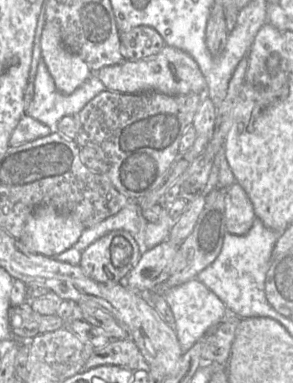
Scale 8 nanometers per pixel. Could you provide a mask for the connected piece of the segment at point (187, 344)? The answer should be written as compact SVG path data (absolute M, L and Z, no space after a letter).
M197 278L168 290L164 294L164 298L174 315L173 328L183 353L205 336L208 329L214 325L219 325L228 310L223 301Z

